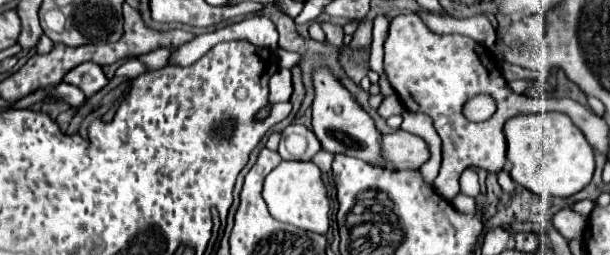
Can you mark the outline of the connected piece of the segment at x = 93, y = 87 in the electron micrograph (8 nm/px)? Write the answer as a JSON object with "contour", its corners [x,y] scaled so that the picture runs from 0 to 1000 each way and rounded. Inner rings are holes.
{"contour":[[[136,243],[136,251],[123,259],[120,275],[113,275],[107,290],[103,322],[130,337],[139,361],[139,376],[152,376],[175,329],[175,306],[172,306],[166,259],[159,259],[152,243]]]}

